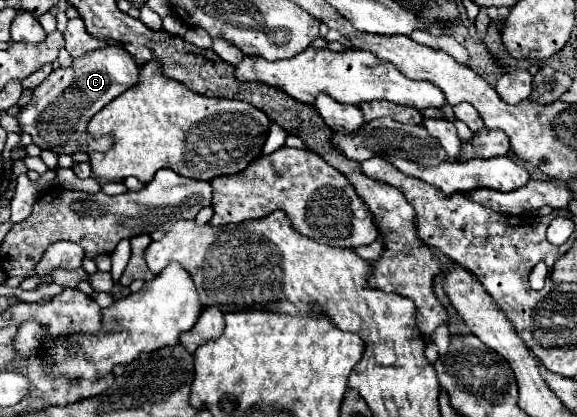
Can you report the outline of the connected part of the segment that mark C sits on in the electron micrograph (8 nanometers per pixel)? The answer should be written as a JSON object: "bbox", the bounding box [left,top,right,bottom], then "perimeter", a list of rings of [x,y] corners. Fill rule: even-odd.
{"bbox":[17,45,139,155],"perimeter":[[[109,45],[95,53],[87,53],[85,57],[73,59],[73,65],[67,69],[57,67],[33,91],[33,99],[17,115],[19,127],[23,133],[29,133],[33,137],[33,143],[37,147],[55,151],[57,155],[59,153],[73,155],[79,151],[81,153],[89,153],[89,151],[105,153],[113,145],[111,137],[103,137],[99,141],[91,139],[85,131],[87,123],[109,101],[119,97],[123,91],[131,89],[137,83],[137,77],[139,77],[139,65],[119,45]]]}

